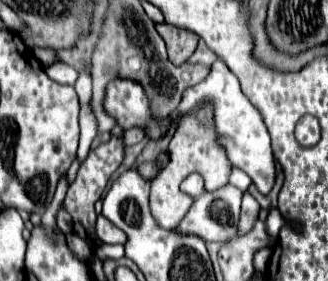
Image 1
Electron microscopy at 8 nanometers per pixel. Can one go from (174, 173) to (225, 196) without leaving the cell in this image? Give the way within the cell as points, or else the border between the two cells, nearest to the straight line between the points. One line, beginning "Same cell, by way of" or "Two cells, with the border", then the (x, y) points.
Two cells, with the border (204, 179), (205, 188), (208, 191), (219, 189), (220, 187), (227, 185), (228, 183)

